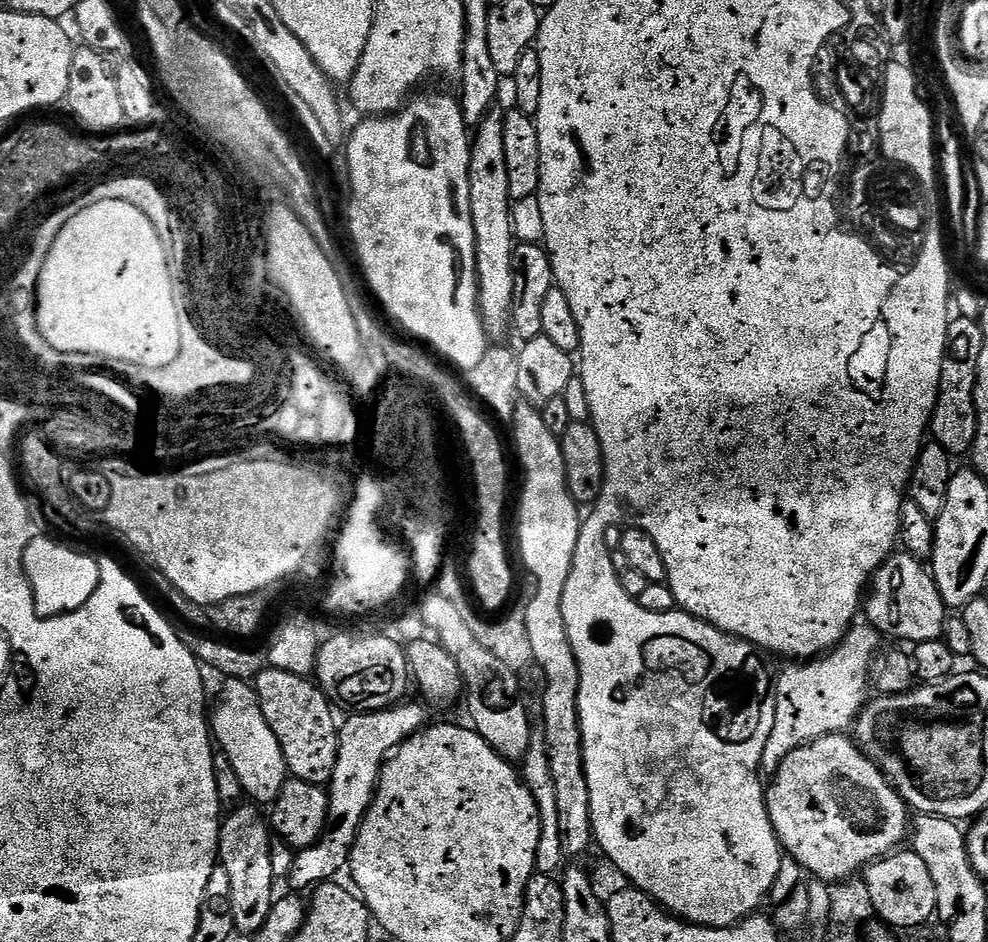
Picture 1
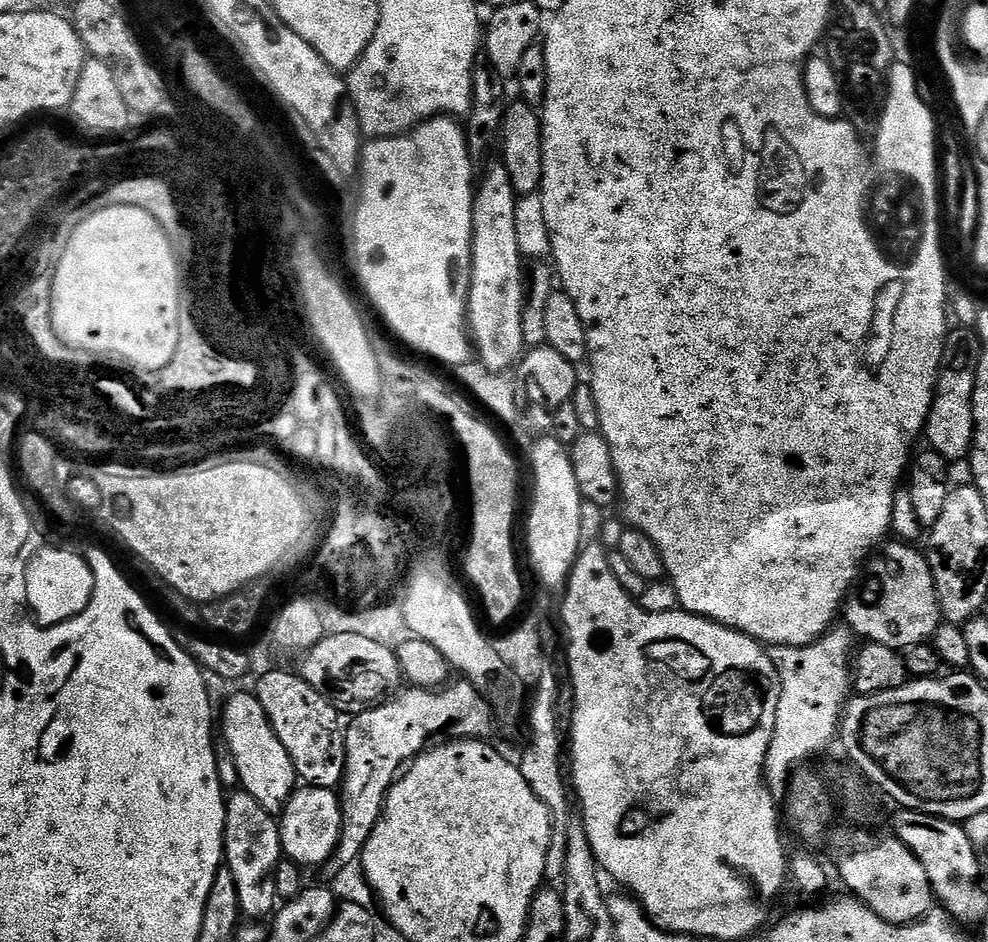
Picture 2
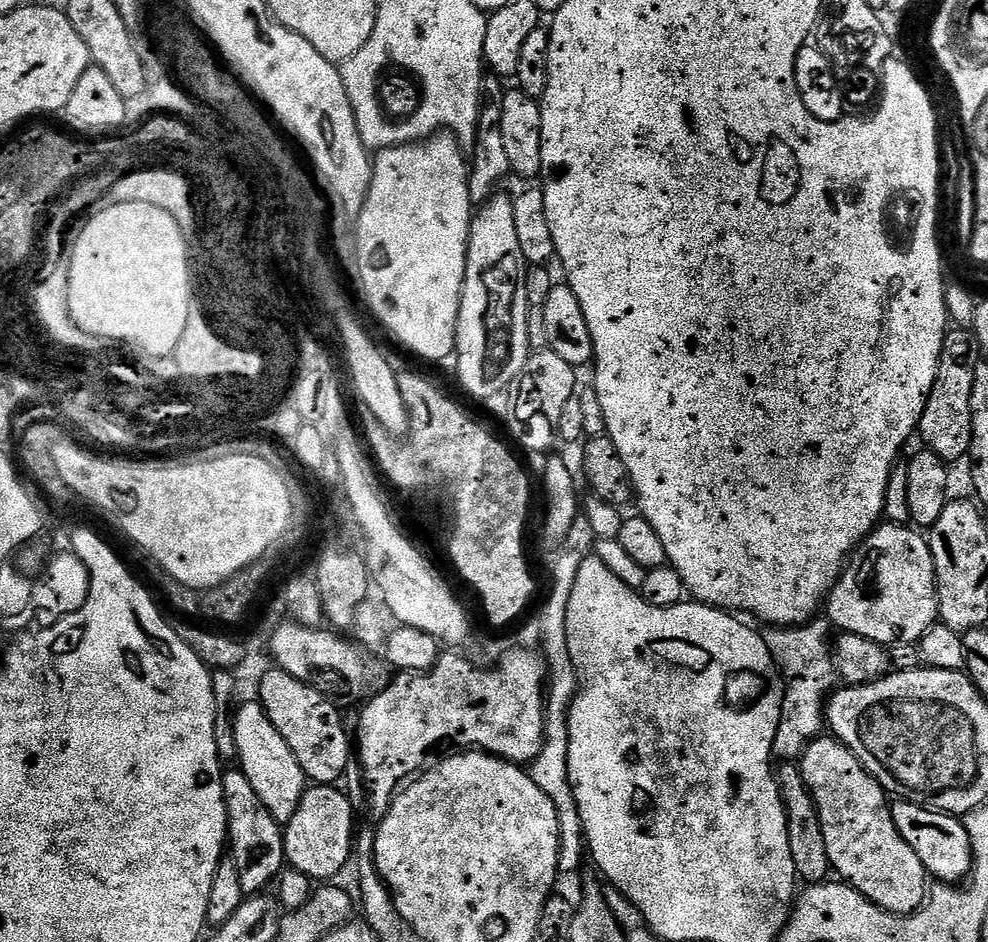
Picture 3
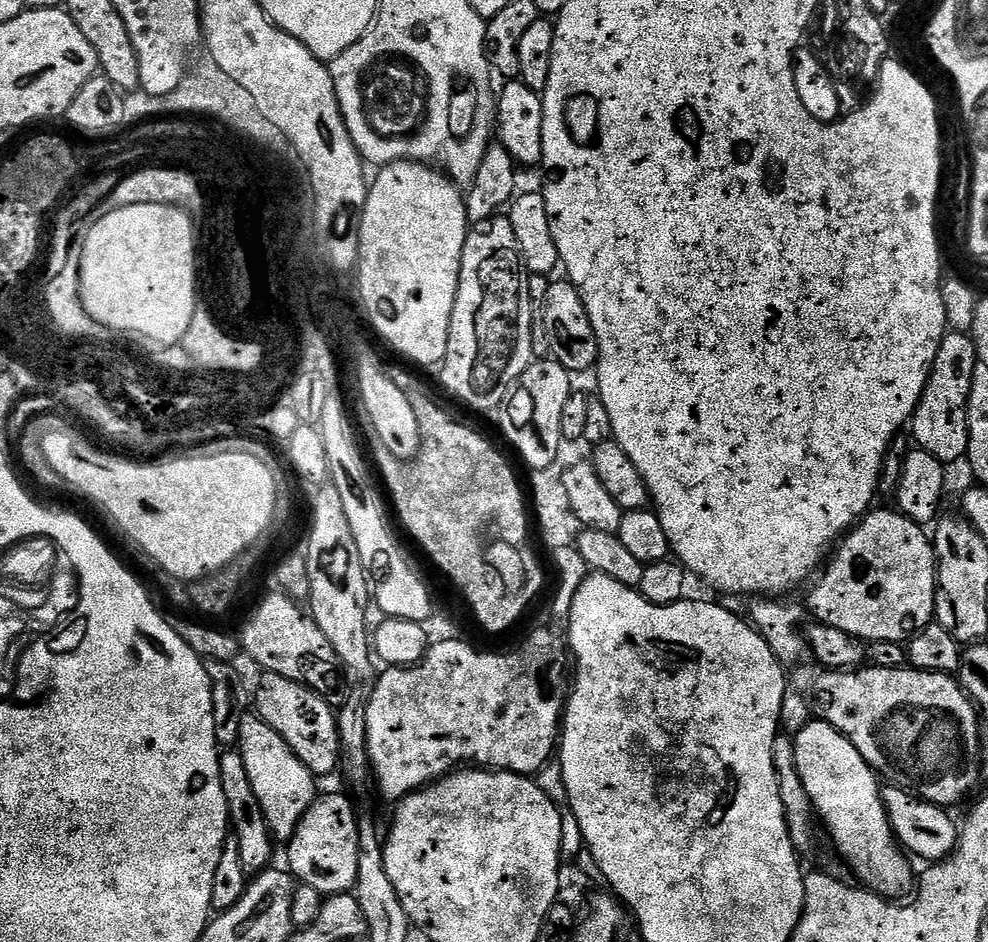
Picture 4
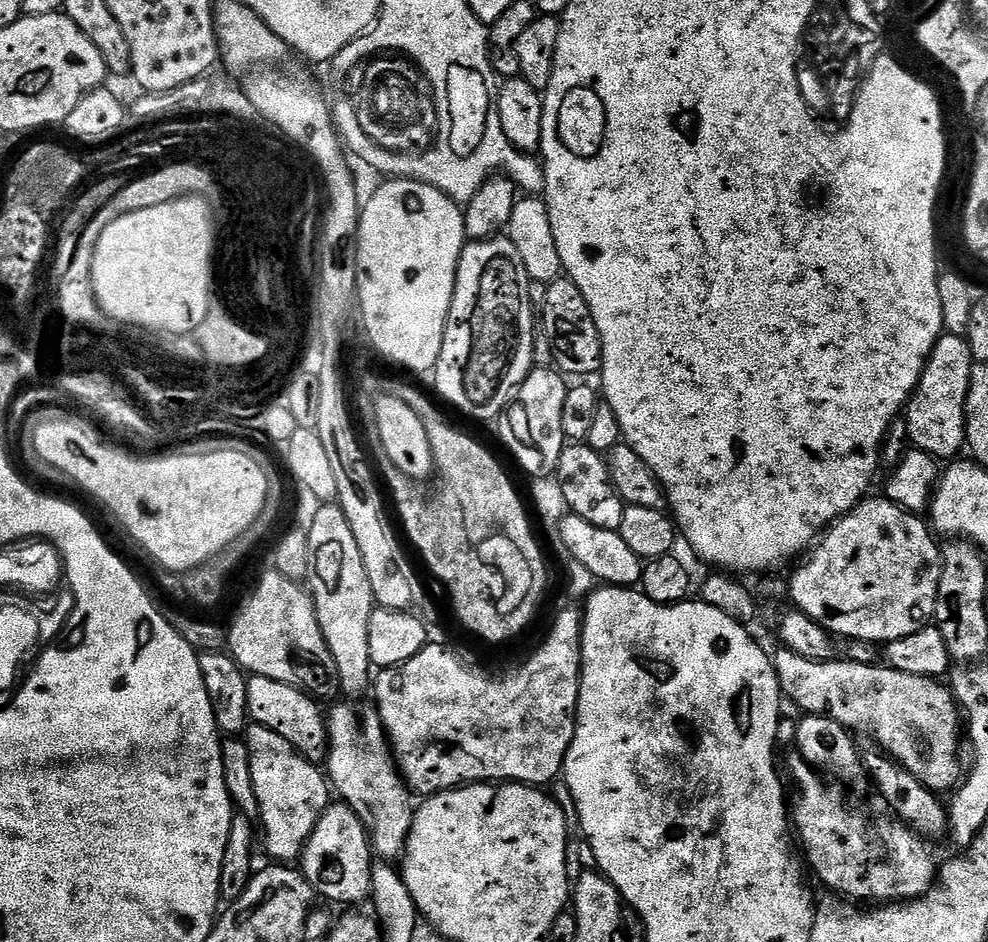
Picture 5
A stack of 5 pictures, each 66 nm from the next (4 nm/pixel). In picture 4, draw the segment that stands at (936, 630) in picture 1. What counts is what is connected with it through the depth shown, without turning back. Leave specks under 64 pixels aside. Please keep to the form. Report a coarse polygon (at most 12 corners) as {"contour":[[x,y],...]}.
{"contour":[[899,510],[835,545],[810,612],[864,642],[936,615],[936,551]]}

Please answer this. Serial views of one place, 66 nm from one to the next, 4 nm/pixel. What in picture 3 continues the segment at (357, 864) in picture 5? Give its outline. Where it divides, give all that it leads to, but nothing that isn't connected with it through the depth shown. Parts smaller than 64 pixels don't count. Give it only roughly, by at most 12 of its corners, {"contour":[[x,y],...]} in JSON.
{"contour":[[311,785],[283,829],[285,861],[335,881],[354,856],[356,811]]}

